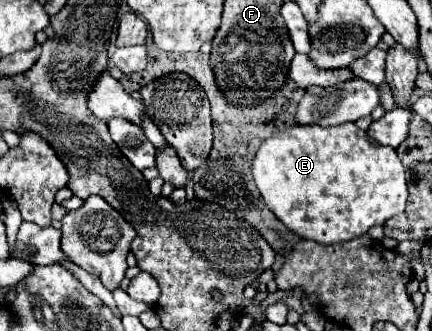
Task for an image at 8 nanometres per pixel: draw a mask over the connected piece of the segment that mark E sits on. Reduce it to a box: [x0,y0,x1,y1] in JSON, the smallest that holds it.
[251,123,407,245]

